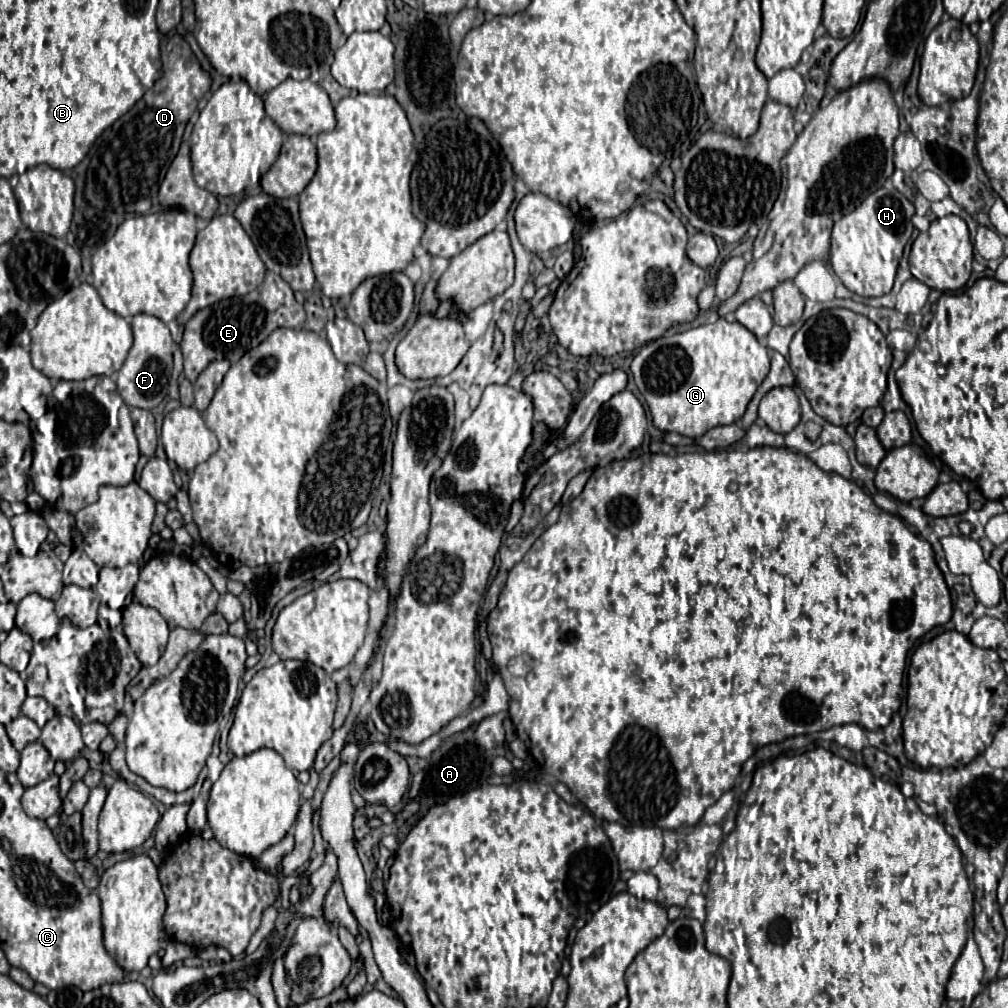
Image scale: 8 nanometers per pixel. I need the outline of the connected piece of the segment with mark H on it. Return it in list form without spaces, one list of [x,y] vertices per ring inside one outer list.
[[[877,189],[857,209],[841,217],[831,233],[831,267],[841,283],[863,297],[879,297],[891,291],[905,243],[911,239],[913,203],[897,189]]]

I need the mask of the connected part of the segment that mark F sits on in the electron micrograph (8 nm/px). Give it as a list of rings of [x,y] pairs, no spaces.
[[[139,313],[131,319],[131,325],[135,341],[123,367],[117,371],[117,389],[129,407],[153,409],[169,393],[169,377],[173,369],[173,339],[169,327],[153,315]]]

